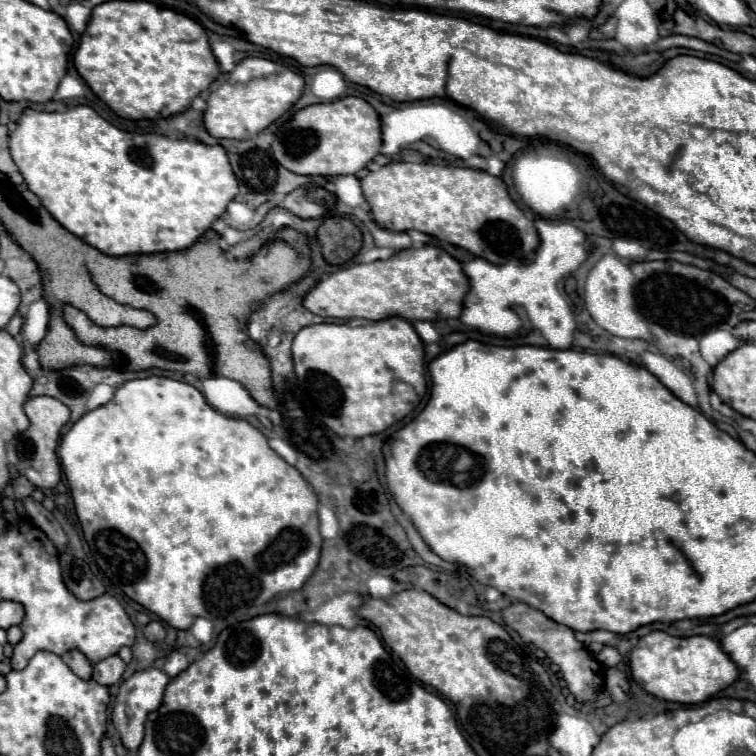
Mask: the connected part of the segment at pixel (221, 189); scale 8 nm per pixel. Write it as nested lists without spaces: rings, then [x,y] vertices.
[[[77,105],[61,113],[25,109],[17,121],[17,129],[11,133],[9,151],[29,191],[41,199],[53,219],[110,256],[183,251],[223,215],[229,201],[237,195],[237,179],[221,145],[171,139],[155,133],[127,133],[101,119],[87,105]]]

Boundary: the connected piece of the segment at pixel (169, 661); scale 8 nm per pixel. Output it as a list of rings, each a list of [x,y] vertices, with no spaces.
[[[171,651],[171,653],[167,655],[167,659],[165,659],[165,667],[163,667],[163,671],[165,671],[169,677],[177,677],[187,665],[189,665],[189,661],[187,661],[187,657],[185,657],[183,653],[179,653],[179,651]]]

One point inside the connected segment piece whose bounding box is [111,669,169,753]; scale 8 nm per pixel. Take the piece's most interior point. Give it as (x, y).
(140, 694)

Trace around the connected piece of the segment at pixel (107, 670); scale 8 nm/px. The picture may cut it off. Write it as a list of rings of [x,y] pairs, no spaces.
[[[113,655],[113,657],[107,657],[103,661],[99,661],[97,665],[93,665],[93,679],[99,683],[99,685],[113,685],[121,679],[125,671],[125,663],[121,661],[119,655]]]

